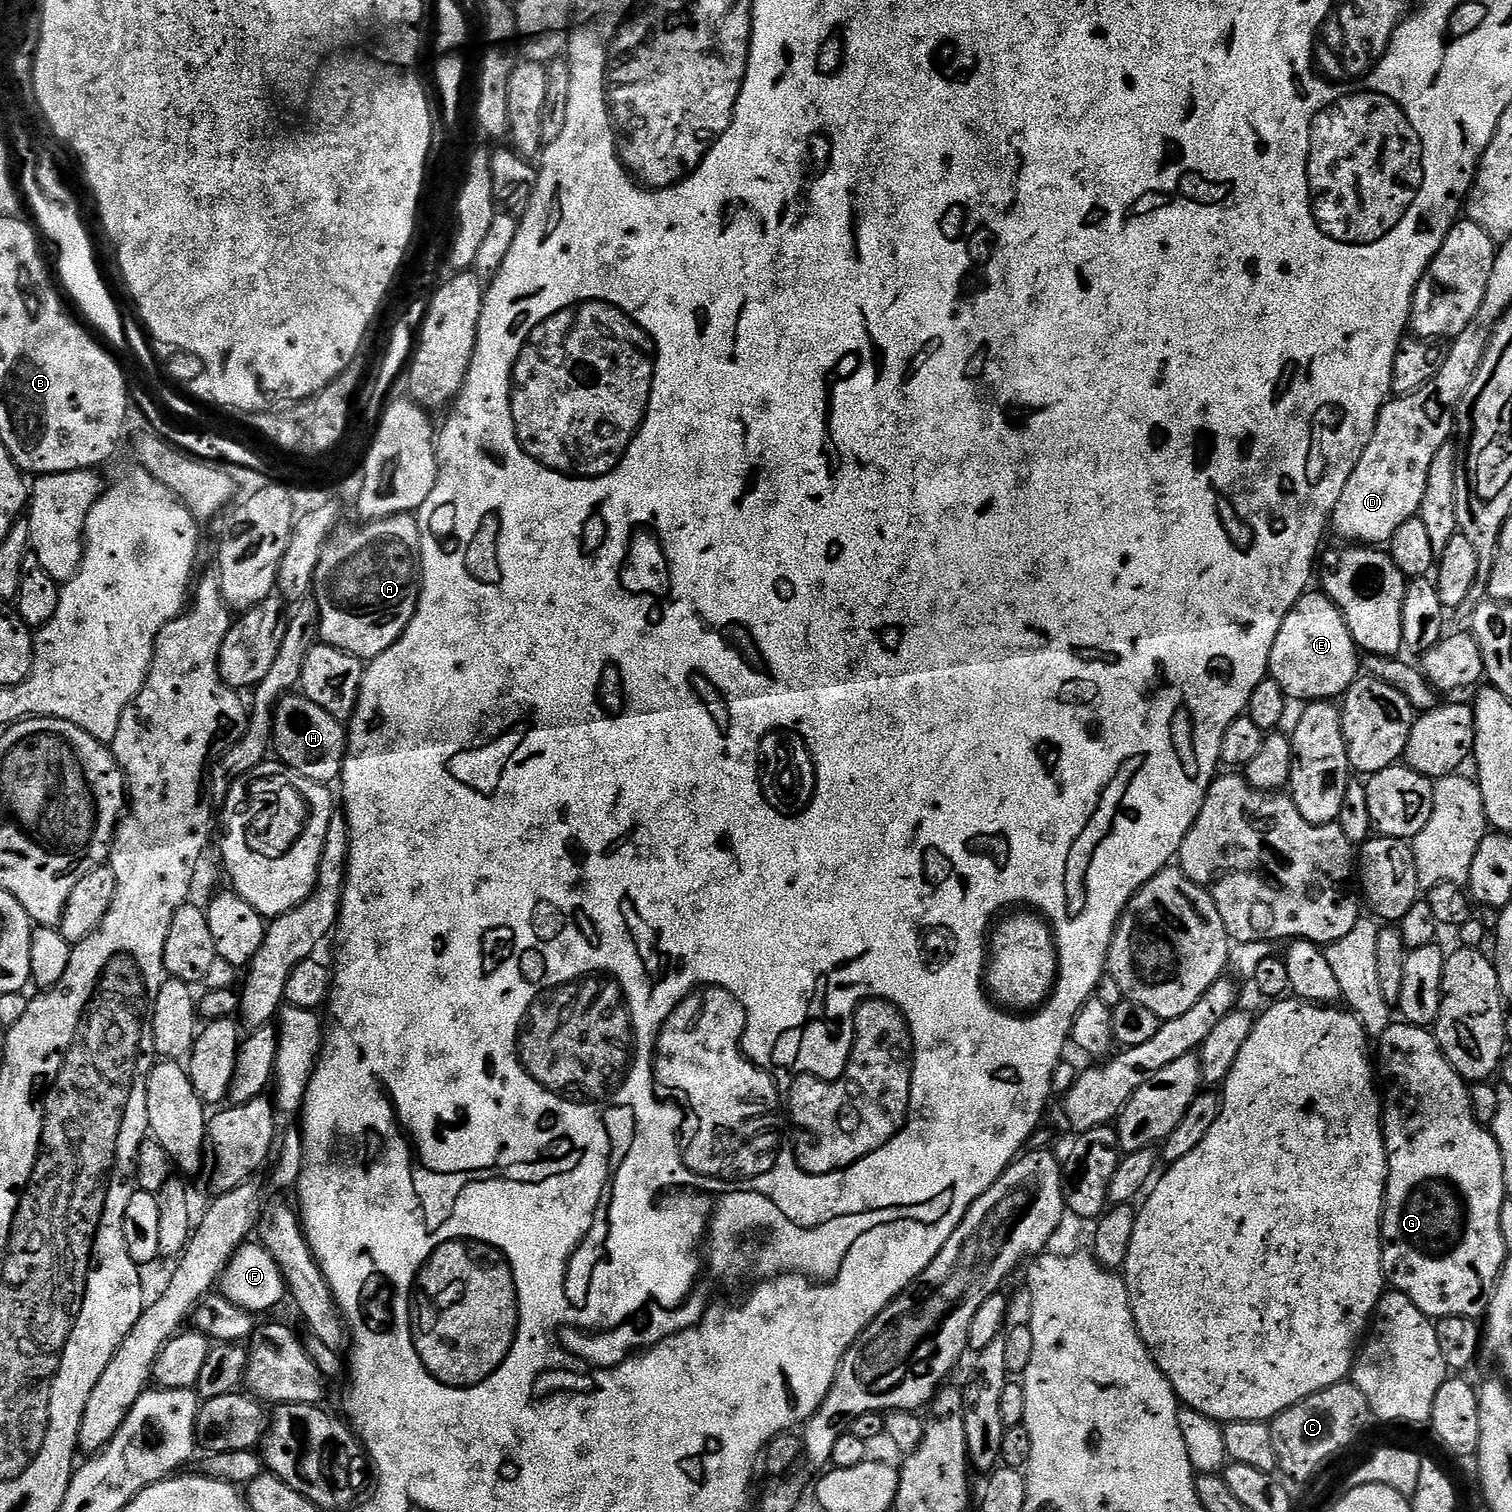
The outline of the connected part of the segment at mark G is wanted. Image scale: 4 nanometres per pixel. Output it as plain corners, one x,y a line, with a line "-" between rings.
1394,1022
1379,1036
1380,1049
1375,1049
1374,1056
1382,1081
1384,1149
1388,1151
1388,1188
1384,1192
1384,1216
1380,1219
1384,1275
1387,1283
1406,1294
1422,1314
1433,1318
1483,1317
1500,1281
1506,1255
1498,1227
1498,1214
1502,1214
1506,1199
1502,1150
1498,1150
1491,1131
1477,1122
1468,1097
1469,1085
1450,1066
1429,1029

